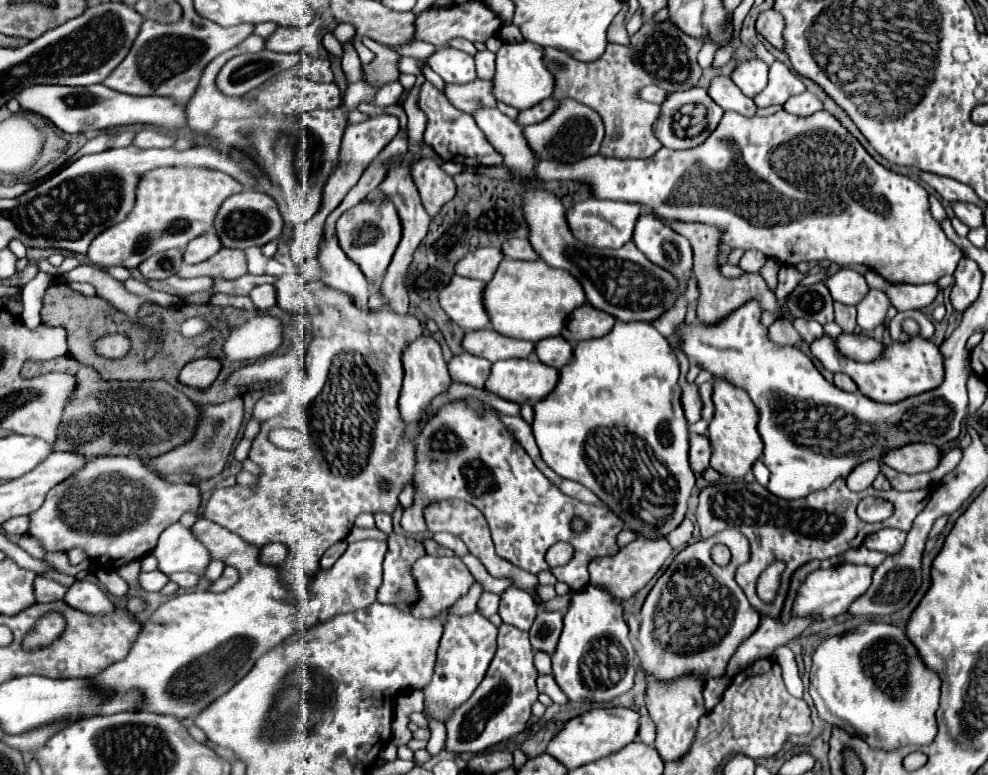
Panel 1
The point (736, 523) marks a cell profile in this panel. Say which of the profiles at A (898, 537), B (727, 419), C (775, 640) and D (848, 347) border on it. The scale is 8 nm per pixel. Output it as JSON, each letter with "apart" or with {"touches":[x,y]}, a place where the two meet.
{"A":{"touches":[900,529]},"B":{"touches":[732,479]},"C":{"touches":[770,615]},"D":"apart"}

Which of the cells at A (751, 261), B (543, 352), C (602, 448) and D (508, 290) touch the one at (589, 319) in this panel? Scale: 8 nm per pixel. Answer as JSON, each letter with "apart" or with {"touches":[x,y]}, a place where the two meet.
{"A":"apart","B":{"touches":[565,339]},"C":{"touches":[595,337]},"D":{"touches":[568,316]}}

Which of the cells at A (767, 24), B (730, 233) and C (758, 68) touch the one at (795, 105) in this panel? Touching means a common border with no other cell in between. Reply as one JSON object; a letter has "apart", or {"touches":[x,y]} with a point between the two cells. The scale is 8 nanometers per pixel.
{"A":"apart","B":{"touches":[799,115]},"C":"apart"}

